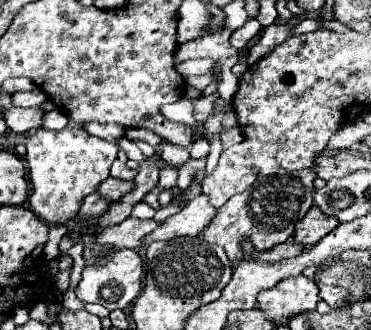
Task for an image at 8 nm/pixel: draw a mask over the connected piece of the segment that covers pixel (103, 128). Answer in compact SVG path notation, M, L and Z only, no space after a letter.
M92 122L86 124L85 129L89 133L97 135L98 137L106 139L112 143L115 143L116 140L126 136L126 128L115 123Z

